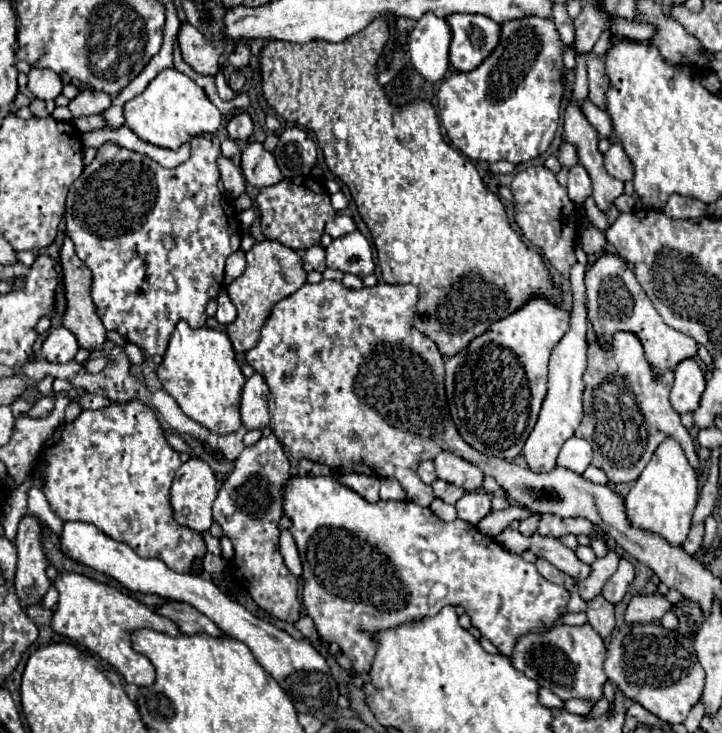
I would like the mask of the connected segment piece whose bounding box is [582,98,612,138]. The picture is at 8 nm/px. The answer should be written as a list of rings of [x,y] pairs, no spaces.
[[[584,98],[582,112],[586,114],[588,122],[598,130],[600,138],[610,138],[612,136],[612,122],[610,122],[608,112],[604,112],[602,108],[596,108],[596,104],[590,102],[590,98]]]

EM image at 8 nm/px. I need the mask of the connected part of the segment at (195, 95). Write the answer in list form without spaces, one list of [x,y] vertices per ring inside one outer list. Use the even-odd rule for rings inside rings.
[[[176,68],[162,70],[140,96],[128,100],[124,104],[124,118],[126,126],[138,138],[142,138],[148,144],[170,150],[178,150],[184,142],[188,142],[194,136],[212,134],[222,124],[222,114],[208,100],[206,92]]]

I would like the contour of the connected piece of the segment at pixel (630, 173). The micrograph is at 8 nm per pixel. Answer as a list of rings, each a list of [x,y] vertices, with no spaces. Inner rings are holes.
[[[614,142],[610,146],[610,150],[604,154],[604,164],[606,164],[608,174],[622,180],[622,182],[628,182],[634,178],[634,166],[632,166],[630,158],[626,156],[620,142]]]

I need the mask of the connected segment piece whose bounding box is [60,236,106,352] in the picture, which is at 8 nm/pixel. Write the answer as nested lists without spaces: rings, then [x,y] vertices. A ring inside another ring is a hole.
[[[66,236],[62,250],[60,250],[60,260],[62,260],[62,268],[64,268],[64,288],[66,288],[66,300],[68,300],[68,308],[66,314],[62,318],[62,324],[72,330],[78,338],[80,348],[86,348],[90,352],[94,350],[102,350],[102,344],[106,342],[106,328],[102,324],[102,320],[96,314],[96,306],[90,298],[90,288],[92,288],[92,272],[90,268],[76,256],[74,252],[74,244],[72,240]]]

